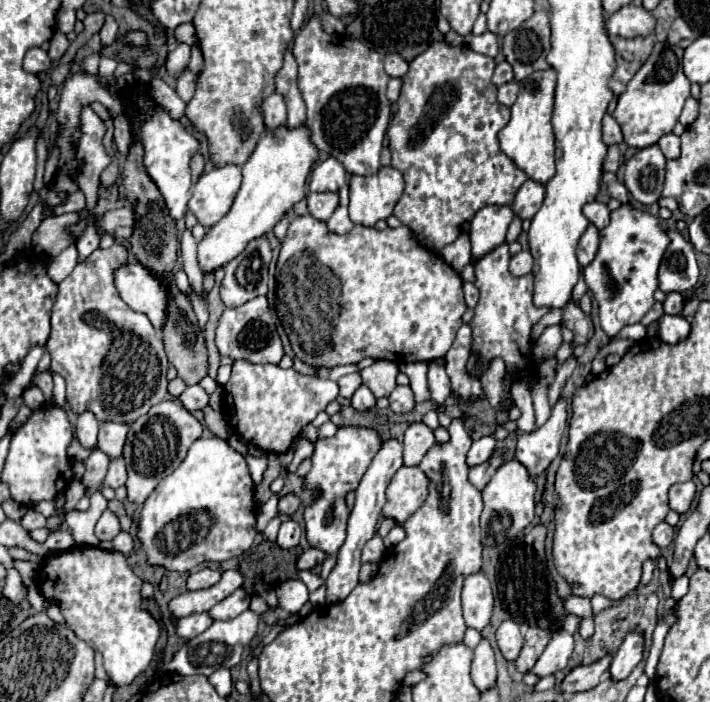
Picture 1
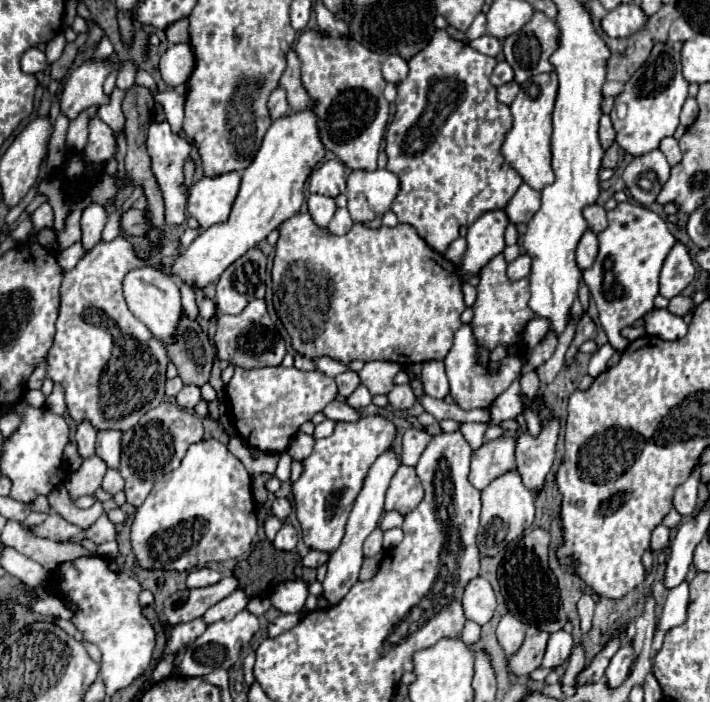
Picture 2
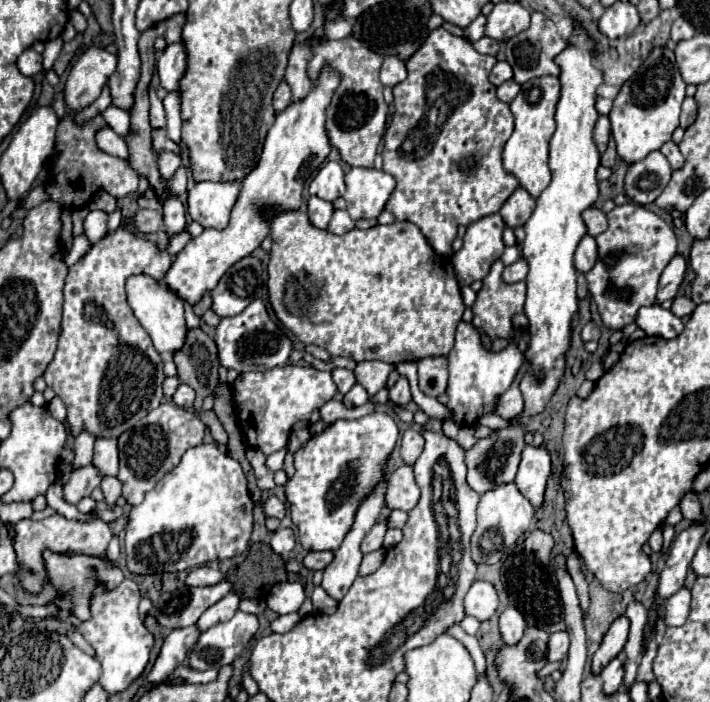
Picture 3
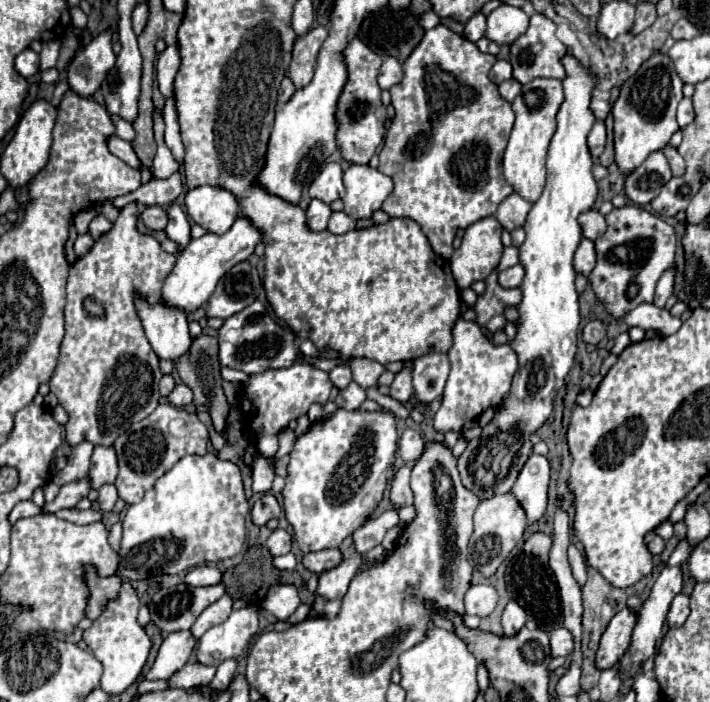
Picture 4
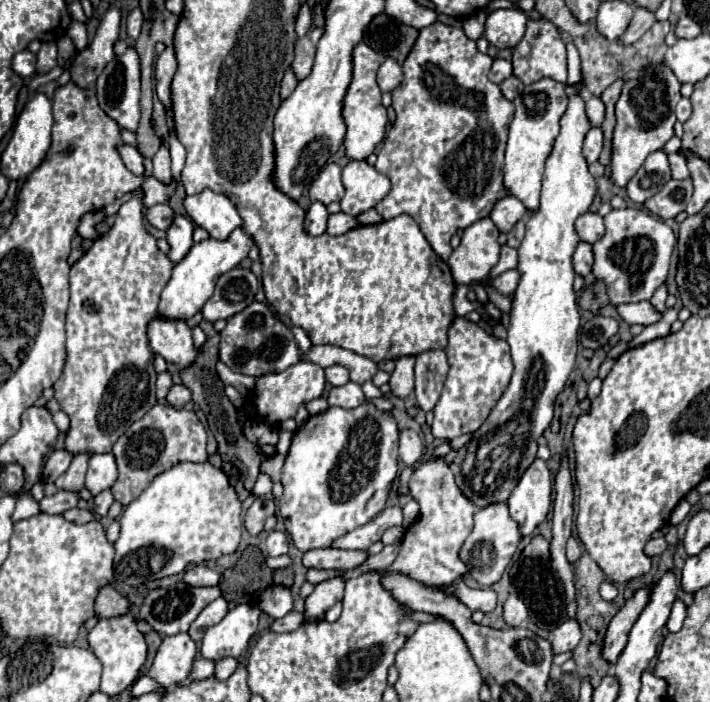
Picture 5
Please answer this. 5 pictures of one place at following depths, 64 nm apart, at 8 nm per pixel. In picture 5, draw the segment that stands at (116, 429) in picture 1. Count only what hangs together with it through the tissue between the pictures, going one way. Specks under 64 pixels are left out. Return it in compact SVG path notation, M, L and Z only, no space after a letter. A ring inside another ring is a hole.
M94 454L88 460L88 474L86 474L86 488L92 496L112 488L116 482L118 470L112 454Z

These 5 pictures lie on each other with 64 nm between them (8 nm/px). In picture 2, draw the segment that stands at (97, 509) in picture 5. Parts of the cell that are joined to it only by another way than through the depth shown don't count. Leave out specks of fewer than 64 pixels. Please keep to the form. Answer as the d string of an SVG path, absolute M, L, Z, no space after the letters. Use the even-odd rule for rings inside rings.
M108 470L104 476L104 482L102 482L102 488L112 496L116 492L120 492L124 488L124 478L120 476L120 470Z

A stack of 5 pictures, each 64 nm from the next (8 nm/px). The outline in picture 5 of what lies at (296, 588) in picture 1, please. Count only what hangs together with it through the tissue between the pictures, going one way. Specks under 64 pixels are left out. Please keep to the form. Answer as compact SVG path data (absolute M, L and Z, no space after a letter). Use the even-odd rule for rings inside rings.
M272 584L260 594L260 610L270 618L282 618L292 610L292 594L286 586Z

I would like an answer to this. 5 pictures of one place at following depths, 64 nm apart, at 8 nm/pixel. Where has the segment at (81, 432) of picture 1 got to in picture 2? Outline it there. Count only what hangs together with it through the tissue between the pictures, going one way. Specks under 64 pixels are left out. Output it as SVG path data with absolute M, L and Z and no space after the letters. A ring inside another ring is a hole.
M82 422L76 430L76 446L78 446L78 454L82 458L88 458L94 454L94 442L96 442L96 430L88 424L88 422Z

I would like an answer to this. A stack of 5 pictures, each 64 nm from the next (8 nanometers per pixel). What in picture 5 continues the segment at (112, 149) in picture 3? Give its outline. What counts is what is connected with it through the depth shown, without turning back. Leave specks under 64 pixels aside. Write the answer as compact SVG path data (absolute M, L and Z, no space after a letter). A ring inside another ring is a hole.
M128 144L122 146L122 160L124 160L126 168L128 168L132 174L136 174L136 176L140 176L140 178L144 176L142 156L140 156L140 152L138 152L134 146L128 146Z

